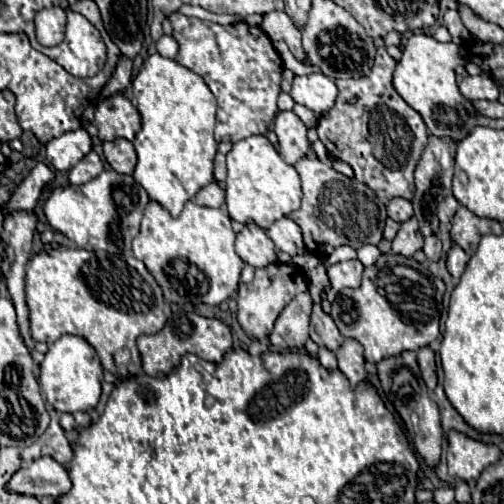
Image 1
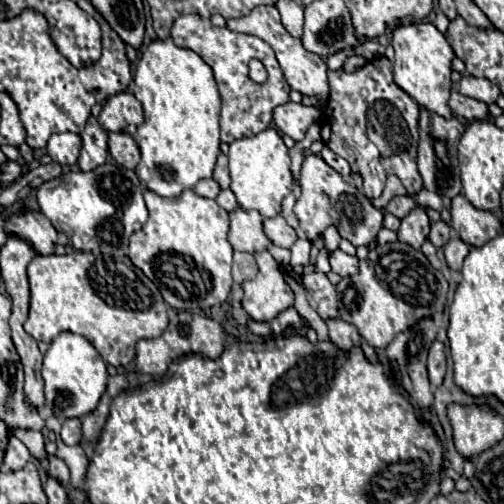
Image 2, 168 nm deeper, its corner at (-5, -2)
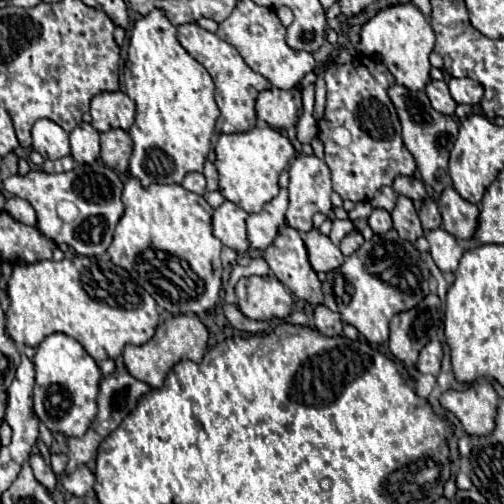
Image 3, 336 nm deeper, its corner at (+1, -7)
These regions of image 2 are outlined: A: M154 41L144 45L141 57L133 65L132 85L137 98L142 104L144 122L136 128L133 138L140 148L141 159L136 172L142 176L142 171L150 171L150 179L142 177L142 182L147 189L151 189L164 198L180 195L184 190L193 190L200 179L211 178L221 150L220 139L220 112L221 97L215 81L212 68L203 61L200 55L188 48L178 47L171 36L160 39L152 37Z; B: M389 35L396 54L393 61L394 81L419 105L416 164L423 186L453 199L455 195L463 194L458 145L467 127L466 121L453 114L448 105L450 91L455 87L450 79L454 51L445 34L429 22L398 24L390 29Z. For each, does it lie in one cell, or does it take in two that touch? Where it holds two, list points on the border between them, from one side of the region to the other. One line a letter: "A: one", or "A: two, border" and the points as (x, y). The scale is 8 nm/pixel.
A: one
B: two, border (419, 106), (425, 106), (429, 110), (446, 117), (453, 116)

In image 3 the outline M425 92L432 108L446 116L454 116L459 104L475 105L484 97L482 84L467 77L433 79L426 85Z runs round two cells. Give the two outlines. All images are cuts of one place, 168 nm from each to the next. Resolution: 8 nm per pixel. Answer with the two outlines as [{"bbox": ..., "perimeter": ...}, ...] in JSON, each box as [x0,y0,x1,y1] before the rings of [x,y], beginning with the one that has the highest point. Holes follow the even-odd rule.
[{"bbox":[448,77,484,104],"perimeter":[[[467,77],[448,78],[448,87],[452,99],[458,104],[478,104],[484,97],[482,84]]]},{"bbox":[425,79,459,116],"perimeter":[[[433,79],[426,85],[425,92],[434,110],[446,114],[446,116],[454,116],[456,107],[459,104],[452,99],[446,79]]]}]

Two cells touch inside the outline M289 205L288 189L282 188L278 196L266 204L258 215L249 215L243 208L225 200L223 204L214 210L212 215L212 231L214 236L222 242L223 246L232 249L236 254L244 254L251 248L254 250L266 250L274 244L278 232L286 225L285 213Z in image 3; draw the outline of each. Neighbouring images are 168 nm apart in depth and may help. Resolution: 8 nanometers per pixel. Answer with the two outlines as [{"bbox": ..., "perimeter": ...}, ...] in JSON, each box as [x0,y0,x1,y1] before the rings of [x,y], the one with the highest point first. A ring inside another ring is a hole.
[{"bbox":[246,188,289,250],"perimeter":[[[282,188],[278,196],[266,204],[258,215],[246,220],[248,241],[254,250],[266,250],[274,244],[278,232],[286,225],[285,213],[289,205],[288,189]]]},{"bbox":[212,200,251,255],"perimeter":[[[228,200],[217,207],[212,215],[214,236],[222,242],[223,246],[227,246],[238,255],[251,249],[246,226],[248,215],[243,208]]]}]

